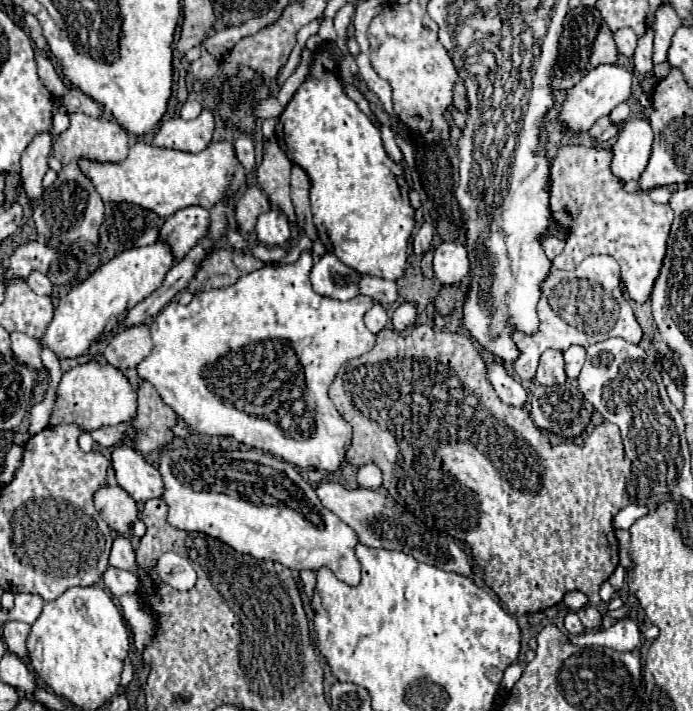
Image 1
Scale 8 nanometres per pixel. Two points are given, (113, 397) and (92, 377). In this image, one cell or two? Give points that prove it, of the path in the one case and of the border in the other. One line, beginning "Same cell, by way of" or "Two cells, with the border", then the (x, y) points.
Same cell, by way of (98, 393)

